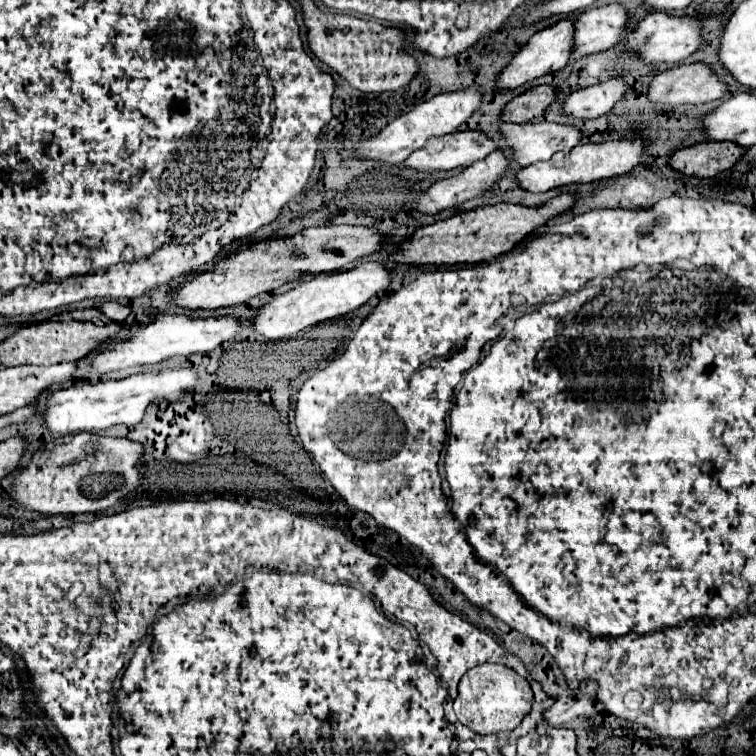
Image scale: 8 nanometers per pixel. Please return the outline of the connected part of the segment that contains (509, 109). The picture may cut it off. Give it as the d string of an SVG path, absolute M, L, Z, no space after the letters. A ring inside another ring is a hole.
M552 86L530 88L506 104L506 108L500 114L500 120L514 122L514 124L526 124L528 120L542 116L554 98L556 94Z

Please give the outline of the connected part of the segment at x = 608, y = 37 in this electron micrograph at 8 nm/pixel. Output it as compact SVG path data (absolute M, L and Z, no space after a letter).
M608 4L586 10L574 20L574 40L570 62L614 48L624 34L624 22L628 14L620 4Z

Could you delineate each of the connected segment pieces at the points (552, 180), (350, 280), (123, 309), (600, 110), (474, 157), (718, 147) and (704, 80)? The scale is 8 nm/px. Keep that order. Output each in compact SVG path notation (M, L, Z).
M642 138L638 140L612 140L612 142L602 142L602 144L578 144L574 146L568 154L558 152L546 162L536 162L528 168L522 168L516 172L514 180L518 188L528 190L528 192L548 192L560 186L570 186L570 184L588 184L596 182L602 178L610 176L620 176L630 172L638 162L640 156L646 148L646 142Z
M364 262L346 272L314 276L310 282L302 282L284 294L276 294L270 302L260 306L256 316L252 318L252 324L256 332L266 340L282 340L308 326L314 326L330 318L338 318L342 314L360 308L374 294L386 290L388 284L390 284L390 272L380 262Z
M104 302L104 304L100 306L100 310L102 310L102 314L106 314L112 322L120 322L120 324L124 324L126 318L128 318L128 314L130 314L130 308L128 308L128 306L122 306L122 304L118 304L118 302Z
M610 78L598 86L590 86L584 90L572 92L562 106L564 116L572 116L578 120L592 120L604 116L612 110L612 106L624 96L626 84L622 78Z
M466 130L450 132L442 138L428 138L428 142L414 150L402 166L414 168L418 172L436 172L436 170L454 170L466 168L474 162L486 158L494 150L494 142L484 134Z
M700 142L690 148L676 150L668 158L668 166L688 176L714 176L728 170L746 150L730 142Z
M684 64L656 74L648 86L648 100L660 104L704 104L728 96L728 88L702 64Z

